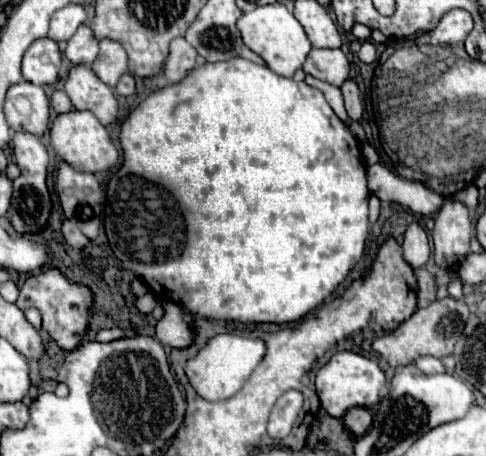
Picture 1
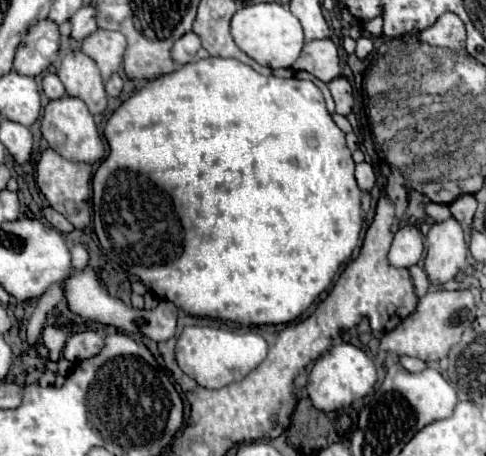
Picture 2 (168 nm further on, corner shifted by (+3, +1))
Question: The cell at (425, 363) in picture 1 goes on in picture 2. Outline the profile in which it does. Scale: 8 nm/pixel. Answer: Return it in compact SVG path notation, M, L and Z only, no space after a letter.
M401 357L401 365L403 365L407 371L411 371L411 373L423 371L423 369L427 367L427 363L421 361L421 359L417 359L417 357Z

